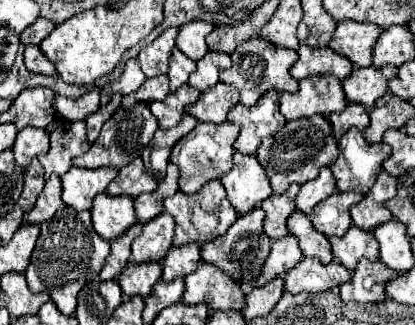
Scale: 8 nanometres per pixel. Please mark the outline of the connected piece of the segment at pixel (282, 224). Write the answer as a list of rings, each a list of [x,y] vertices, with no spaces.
[[[292,184],[284,194],[272,194],[270,198],[266,198],[262,202],[262,208],[266,212],[266,220],[264,220],[264,232],[276,240],[276,238],[284,238],[288,234],[286,230],[286,220],[288,216],[296,210],[294,206],[294,198],[298,194],[300,186]]]

